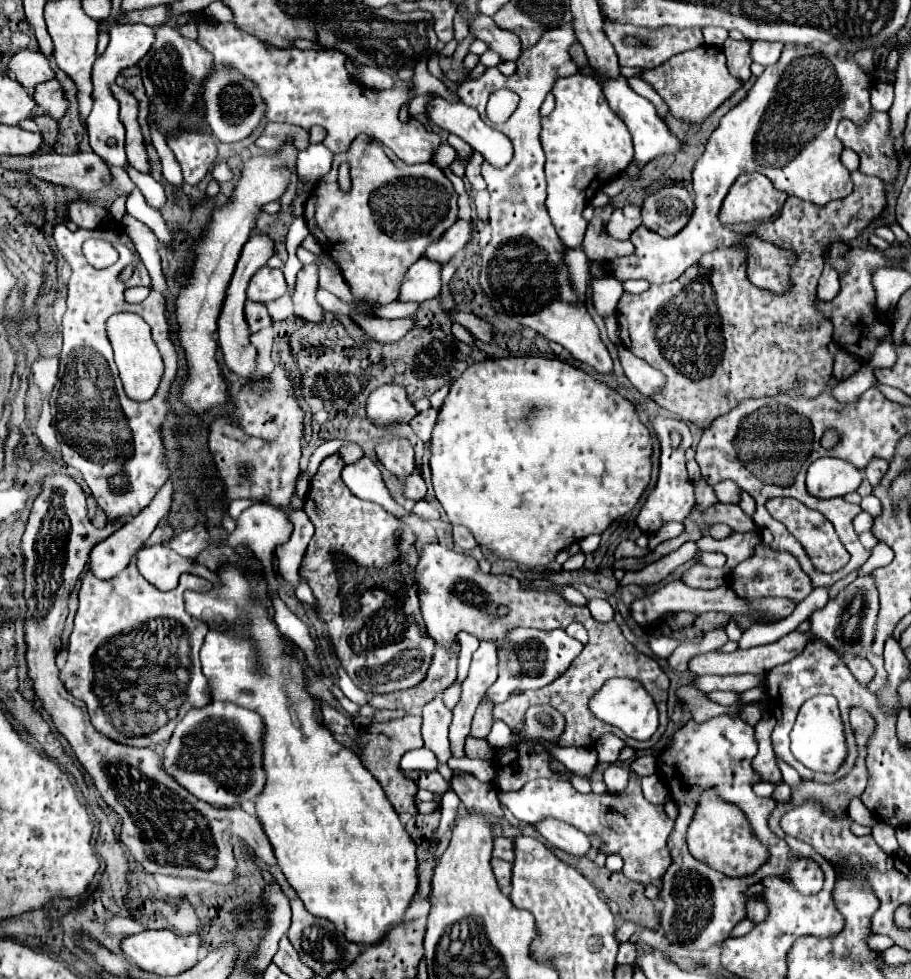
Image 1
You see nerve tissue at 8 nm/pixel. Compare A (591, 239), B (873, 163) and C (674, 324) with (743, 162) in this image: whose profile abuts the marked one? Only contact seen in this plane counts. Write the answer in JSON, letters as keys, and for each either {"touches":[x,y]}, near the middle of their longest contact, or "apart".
{"A":{"touches":[627,255]},"B":{"touches":[853,122]},"C":{"touches":[745,265]}}

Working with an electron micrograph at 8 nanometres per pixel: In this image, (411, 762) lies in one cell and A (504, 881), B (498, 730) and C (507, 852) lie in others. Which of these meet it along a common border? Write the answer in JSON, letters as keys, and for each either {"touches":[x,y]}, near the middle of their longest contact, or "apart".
{"A":"apart","B":"apart","C":"apart"}

